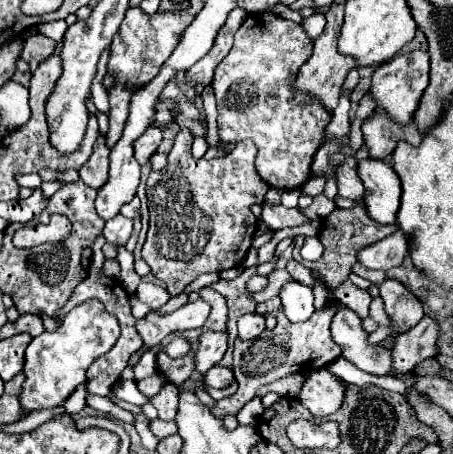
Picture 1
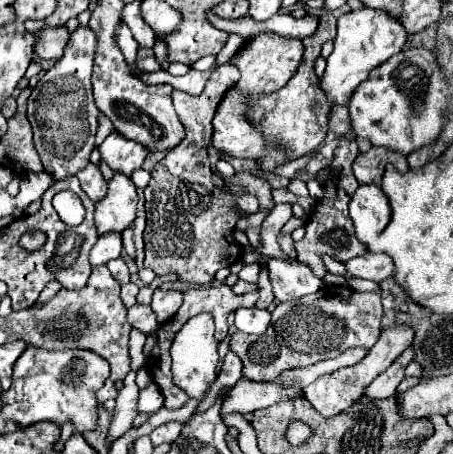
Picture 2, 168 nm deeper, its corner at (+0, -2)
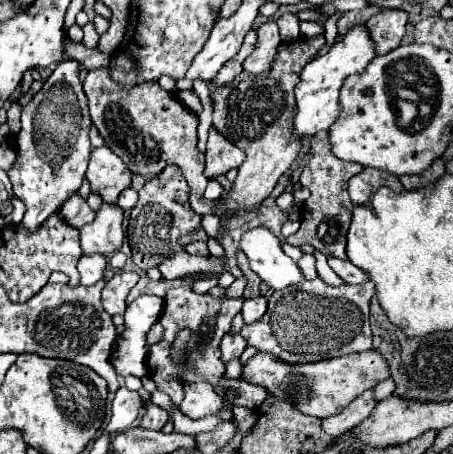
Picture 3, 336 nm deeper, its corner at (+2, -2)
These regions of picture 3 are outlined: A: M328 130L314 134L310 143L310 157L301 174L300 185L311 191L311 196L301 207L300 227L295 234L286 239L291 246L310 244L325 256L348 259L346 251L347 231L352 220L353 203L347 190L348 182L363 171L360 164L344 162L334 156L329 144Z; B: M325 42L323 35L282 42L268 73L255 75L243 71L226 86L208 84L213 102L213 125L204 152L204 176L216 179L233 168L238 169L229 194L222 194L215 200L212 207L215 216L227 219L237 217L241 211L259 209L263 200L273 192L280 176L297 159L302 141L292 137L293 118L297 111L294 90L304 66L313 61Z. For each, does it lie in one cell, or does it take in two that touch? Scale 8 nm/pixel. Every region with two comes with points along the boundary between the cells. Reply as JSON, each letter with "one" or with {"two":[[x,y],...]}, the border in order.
{"A":"one","B":{"two":[[212,127],[244,153],[244,159],[238,168]]}}

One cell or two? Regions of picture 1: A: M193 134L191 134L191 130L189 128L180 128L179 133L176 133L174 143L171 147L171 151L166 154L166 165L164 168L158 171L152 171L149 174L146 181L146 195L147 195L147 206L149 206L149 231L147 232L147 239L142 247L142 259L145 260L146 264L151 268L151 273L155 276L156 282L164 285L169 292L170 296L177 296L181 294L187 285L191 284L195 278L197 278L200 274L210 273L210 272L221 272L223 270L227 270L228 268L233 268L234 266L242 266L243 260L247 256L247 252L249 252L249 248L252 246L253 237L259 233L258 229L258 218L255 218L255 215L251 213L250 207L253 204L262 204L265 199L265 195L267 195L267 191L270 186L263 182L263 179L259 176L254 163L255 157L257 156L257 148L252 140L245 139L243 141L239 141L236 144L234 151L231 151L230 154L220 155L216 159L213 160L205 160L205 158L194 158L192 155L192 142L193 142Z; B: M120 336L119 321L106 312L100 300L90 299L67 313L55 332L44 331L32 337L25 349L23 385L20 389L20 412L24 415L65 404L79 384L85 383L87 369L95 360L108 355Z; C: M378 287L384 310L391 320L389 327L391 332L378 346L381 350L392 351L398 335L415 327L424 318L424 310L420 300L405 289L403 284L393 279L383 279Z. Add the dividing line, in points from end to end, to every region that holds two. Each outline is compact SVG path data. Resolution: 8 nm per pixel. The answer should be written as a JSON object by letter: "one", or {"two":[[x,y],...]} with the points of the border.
{"A":"one","B":"one","C":"one"}

